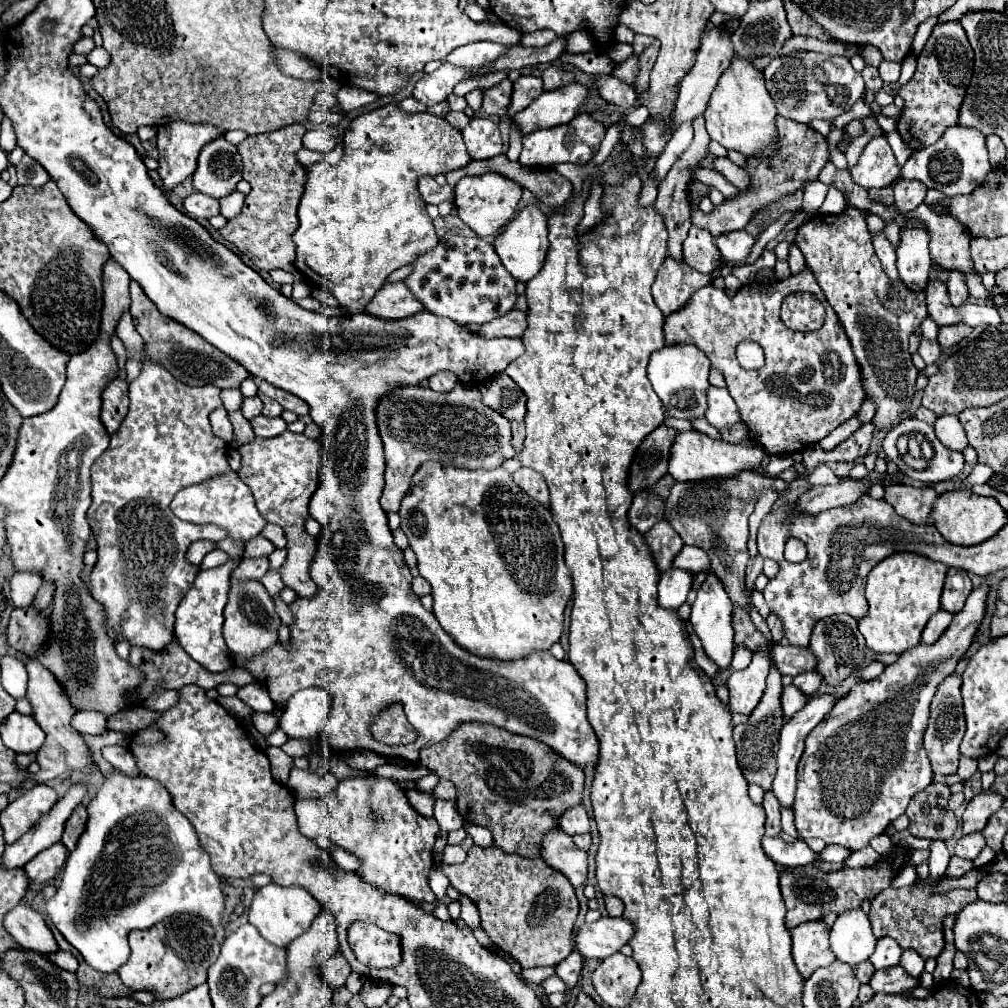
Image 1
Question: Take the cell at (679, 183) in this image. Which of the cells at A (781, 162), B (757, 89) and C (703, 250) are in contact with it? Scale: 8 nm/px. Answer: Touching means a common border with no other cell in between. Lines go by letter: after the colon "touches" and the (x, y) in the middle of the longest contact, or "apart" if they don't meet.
A: touches (690, 218)
B: touches (706, 128)
C: touches (683, 241)

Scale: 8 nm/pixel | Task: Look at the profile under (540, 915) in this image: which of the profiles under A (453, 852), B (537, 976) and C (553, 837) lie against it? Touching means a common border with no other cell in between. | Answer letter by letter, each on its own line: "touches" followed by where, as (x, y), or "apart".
A: touches (457, 863)
B: touches (538, 966)
C: touches (558, 870)

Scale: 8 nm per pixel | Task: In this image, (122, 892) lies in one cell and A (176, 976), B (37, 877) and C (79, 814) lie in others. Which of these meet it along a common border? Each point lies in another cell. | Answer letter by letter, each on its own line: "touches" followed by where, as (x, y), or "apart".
A: touches (157, 923)
B: touches (63, 865)
C: touches (82, 830)

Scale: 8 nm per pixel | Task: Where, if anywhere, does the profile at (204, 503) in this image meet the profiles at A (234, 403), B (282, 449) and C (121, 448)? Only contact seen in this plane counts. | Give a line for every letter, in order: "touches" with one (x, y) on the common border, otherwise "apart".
A: apart
B: touches (253, 497)
C: touches (196, 522)

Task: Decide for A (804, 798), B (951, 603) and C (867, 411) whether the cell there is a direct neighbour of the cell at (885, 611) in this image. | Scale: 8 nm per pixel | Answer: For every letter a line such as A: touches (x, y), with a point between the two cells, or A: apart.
A: touches (910, 647)
B: touches (942, 588)
C: apart

